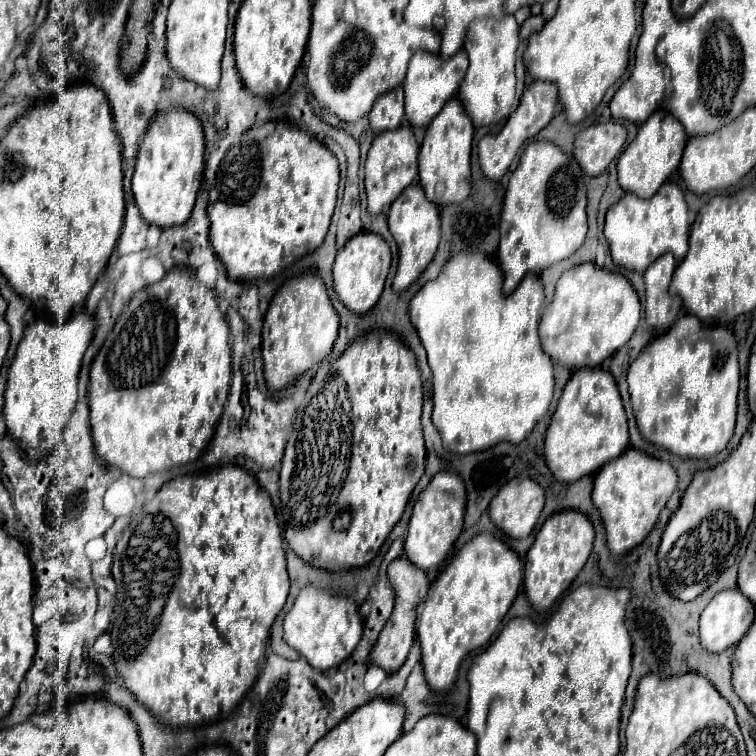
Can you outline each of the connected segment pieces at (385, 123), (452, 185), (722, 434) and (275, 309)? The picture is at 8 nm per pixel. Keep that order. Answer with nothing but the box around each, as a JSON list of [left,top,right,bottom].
[[368,88,404,134],[420,98,474,204],[628,314,738,458],[262,272,338,390]]

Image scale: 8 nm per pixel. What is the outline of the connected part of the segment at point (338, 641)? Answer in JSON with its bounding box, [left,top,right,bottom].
[284,586,362,672]

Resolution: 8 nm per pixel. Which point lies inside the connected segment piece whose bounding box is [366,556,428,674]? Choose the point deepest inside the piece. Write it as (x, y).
(410, 584)

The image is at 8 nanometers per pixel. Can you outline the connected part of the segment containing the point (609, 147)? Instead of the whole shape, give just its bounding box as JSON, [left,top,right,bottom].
[574,124,626,176]

